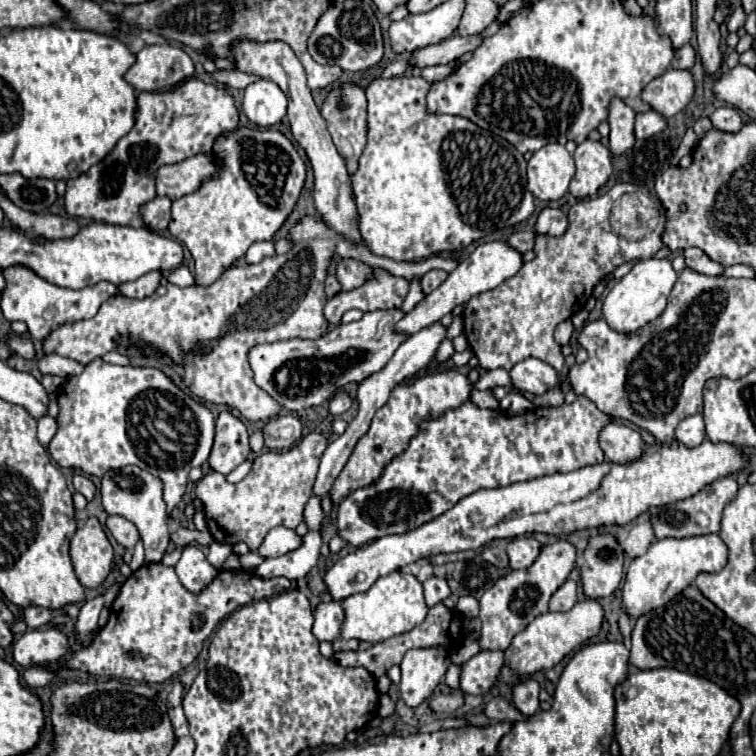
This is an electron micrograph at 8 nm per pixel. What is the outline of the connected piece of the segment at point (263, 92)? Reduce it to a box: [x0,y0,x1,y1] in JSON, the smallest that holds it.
[243,79,287,127]

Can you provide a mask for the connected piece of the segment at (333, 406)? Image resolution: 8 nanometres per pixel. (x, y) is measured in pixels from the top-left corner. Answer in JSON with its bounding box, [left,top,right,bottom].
[329,393,351,417]

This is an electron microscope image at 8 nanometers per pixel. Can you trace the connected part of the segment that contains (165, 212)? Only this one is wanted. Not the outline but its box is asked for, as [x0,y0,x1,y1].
[141,197,171,233]

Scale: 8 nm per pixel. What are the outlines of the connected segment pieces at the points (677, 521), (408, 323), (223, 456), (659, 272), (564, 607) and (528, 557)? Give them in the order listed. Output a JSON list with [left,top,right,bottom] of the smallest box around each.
[[651,477,739,539],[395,241,523,333],[209,411,249,475],[603,259,677,333],[549,579,577,611],[507,537,541,569]]

